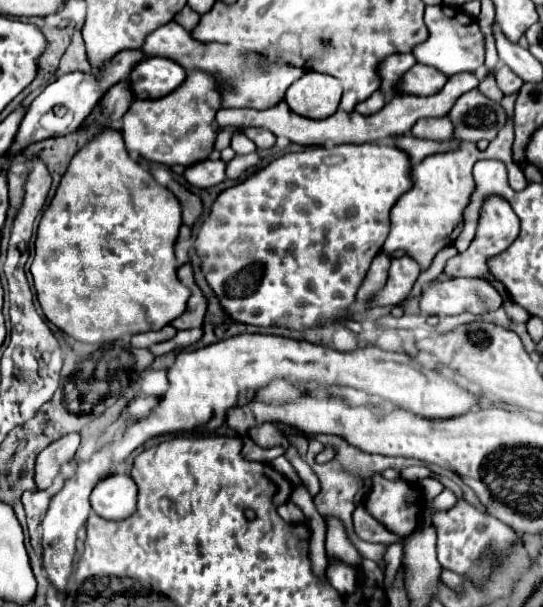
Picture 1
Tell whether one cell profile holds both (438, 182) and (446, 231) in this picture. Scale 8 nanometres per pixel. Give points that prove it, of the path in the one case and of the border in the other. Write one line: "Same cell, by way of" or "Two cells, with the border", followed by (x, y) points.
Same cell, by way of (446, 206)

